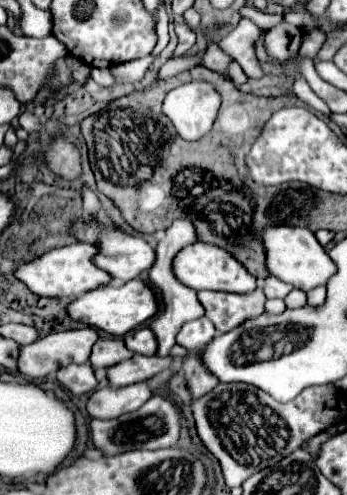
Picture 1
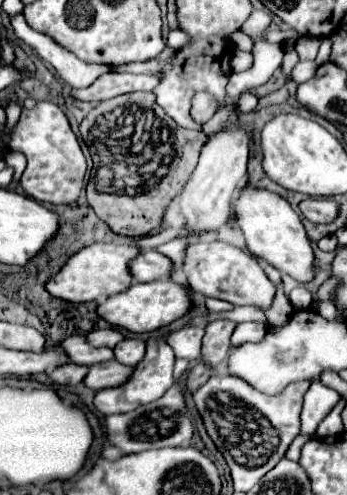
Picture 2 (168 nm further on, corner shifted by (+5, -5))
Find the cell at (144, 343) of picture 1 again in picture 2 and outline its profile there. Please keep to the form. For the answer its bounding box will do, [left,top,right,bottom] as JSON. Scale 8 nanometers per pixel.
[114,339,144,367]

